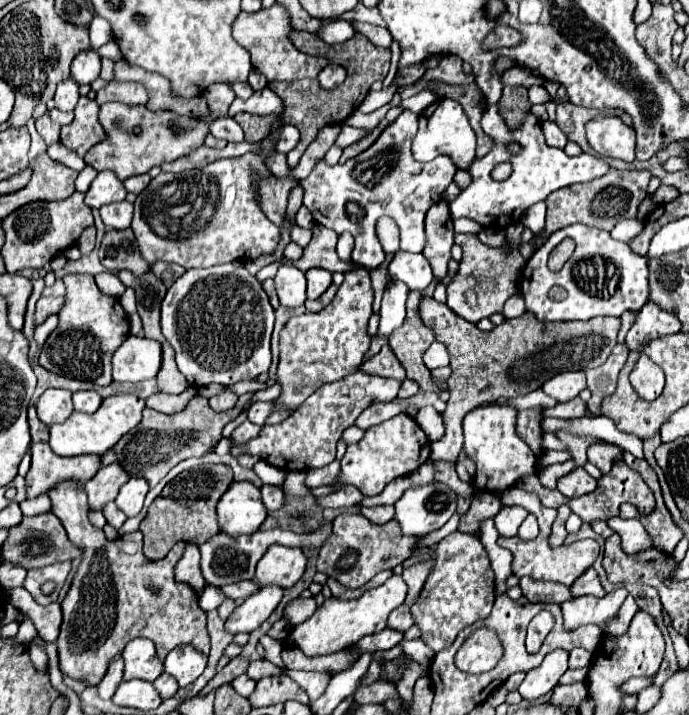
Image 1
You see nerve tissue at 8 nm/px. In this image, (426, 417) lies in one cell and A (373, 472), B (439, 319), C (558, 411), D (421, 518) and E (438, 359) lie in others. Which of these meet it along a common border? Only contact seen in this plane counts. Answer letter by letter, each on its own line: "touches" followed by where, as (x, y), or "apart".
A: touches (422, 430)
B: touches (444, 429)
C: apart
D: apart
E: apart

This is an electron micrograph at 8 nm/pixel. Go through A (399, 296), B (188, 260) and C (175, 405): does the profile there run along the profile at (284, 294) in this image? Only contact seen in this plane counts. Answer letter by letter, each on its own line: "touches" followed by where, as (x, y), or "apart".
A: apart
B: apart
C: apart

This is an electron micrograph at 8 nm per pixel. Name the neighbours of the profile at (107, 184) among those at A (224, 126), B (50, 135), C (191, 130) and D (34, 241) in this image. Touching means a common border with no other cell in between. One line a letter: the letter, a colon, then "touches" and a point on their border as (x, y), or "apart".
A: apart
B: apart
C: touches (113, 171)
D: touches (86, 203)

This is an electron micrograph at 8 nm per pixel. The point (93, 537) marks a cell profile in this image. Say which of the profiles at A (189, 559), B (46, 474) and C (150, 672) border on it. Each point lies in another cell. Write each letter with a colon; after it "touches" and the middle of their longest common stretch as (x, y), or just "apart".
A: touches (175, 578)
B: touches (65, 480)
C: touches (147, 639)

